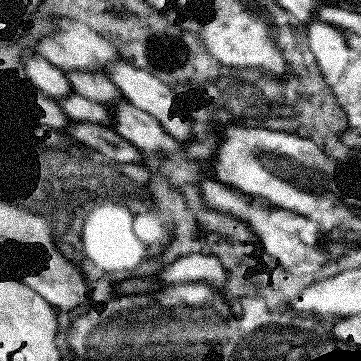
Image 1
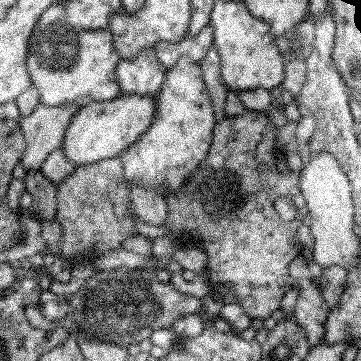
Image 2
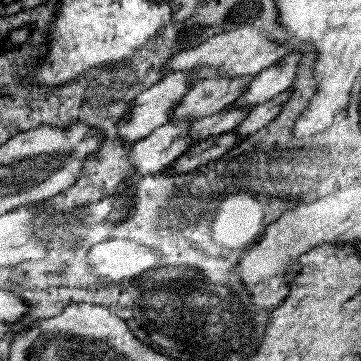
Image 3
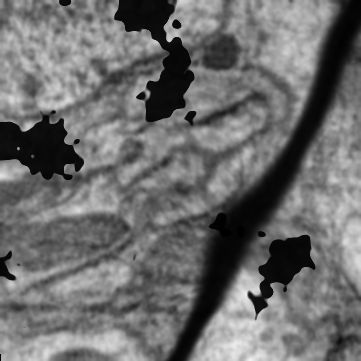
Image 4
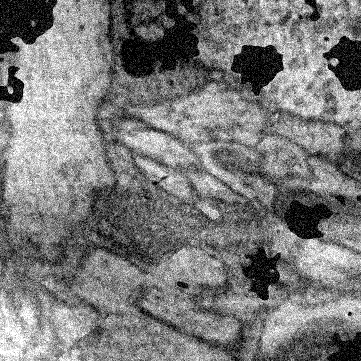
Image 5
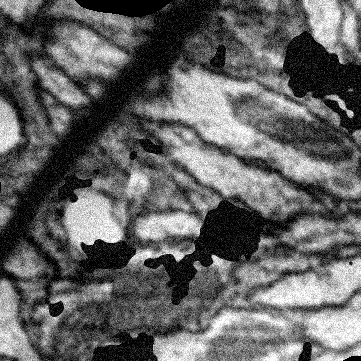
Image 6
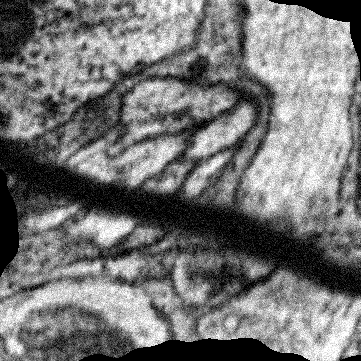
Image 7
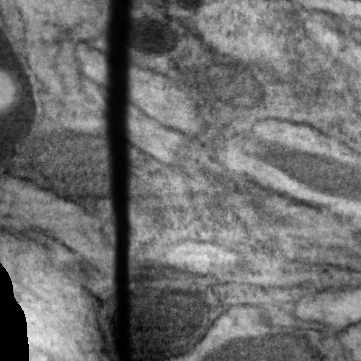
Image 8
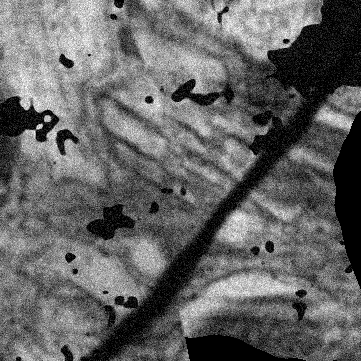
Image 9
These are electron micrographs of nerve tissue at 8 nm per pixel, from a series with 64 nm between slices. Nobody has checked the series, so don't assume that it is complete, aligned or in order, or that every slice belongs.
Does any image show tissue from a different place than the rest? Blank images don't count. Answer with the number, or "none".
2

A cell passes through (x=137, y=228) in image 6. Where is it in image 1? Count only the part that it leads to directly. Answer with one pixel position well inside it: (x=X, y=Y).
(x=206, y=269)

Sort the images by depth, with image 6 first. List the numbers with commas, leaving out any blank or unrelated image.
6, 1, 8, 3, 9, 7, 4, 5

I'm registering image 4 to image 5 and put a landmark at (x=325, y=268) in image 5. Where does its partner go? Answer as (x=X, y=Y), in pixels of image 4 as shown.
(x=78, y=297)

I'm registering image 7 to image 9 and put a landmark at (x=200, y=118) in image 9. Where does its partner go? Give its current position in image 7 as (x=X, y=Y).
(x=165, y=144)

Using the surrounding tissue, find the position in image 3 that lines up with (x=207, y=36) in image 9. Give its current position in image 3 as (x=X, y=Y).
(x=168, y=37)

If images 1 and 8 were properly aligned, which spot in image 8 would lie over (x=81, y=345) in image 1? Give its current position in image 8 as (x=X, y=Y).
(x=109, y=329)

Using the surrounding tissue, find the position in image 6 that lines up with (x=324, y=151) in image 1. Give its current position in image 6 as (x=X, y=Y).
(x=315, y=108)

